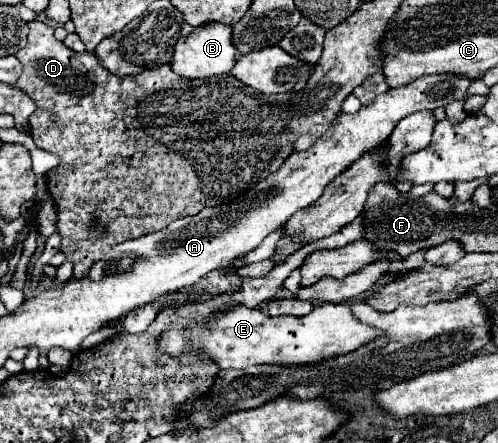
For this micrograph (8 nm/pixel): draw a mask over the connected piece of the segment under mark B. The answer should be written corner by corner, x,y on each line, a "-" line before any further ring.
213,22
193,28
189,36
177,40
171,66
183,78
209,78
231,72
235,62
237,62
237,48
233,46
233,28
229,24

